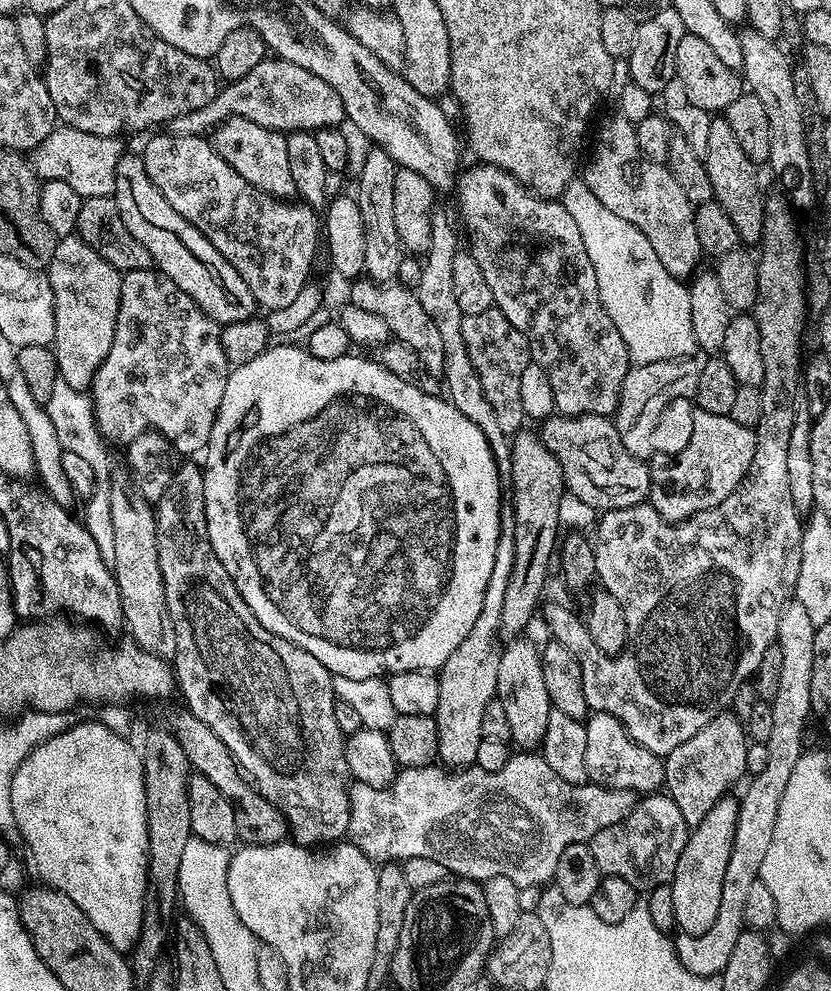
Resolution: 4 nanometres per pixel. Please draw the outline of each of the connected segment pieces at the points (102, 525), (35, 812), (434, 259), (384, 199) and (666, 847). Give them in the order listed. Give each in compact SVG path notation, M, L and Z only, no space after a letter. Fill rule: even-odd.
M57 378L46 407L50 422L54 422L54 430L58 432L58 442L64 447L65 452L78 454L78 458L90 462L90 470L94 470L96 489L87 497L85 504L88 505L84 508L82 523L88 529L90 538L94 538L98 554L102 554L102 562L111 565L114 562L114 521L110 519L108 489L112 487L114 471L112 472L112 460L108 457L109 445L96 429L96 415L92 413L91 395L87 391L74 390L74 386Z
M77 722L73 728L50 738L46 742L33 748L32 752L18 766L14 774L11 787L11 805L13 806L14 819L20 831L20 839L32 851L32 860L36 863L36 872L41 876L43 883L58 892L64 892L90 918L94 927L105 936L118 951L127 953L136 945L139 932L143 930L144 895L147 892L148 882L148 842L147 842L147 804L146 786L144 785L143 762L138 748L131 744L131 739L114 734L106 726L95 722Z
M440 210L433 211L430 222L430 246L423 253L421 263L421 282L414 289L416 297L422 302L422 310L430 314L430 322L434 322L439 337L442 338L442 350L444 351L444 370L442 384L446 389L447 399L482 434L486 436L486 442L496 459L496 465L501 477L507 478L510 474L510 454L512 442L509 436L502 434L498 422L494 419L494 410L490 410L490 402L486 402L486 390L482 390L482 382L478 382L478 374L474 370L474 362L470 362L470 354L466 354L466 342L462 342L462 322L465 316L458 310L458 302L454 298L454 289L451 284L454 275L454 258L458 251L456 245L456 228L446 213Z
M379 146L369 147L366 162L358 174L360 180L354 189L358 210L362 210L362 227L366 230L366 266L364 276L376 284L395 281L398 266L402 259L402 249L398 238L398 229L394 222L394 174L397 165L390 154Z
M648 794L625 820L614 822L614 826L606 826L606 830L598 830L598 834L587 841L587 846L604 876L626 878L626 882L638 890L651 890L672 883L678 858L687 844L689 833L690 825L686 818L682 818L682 810L674 806L671 796Z

